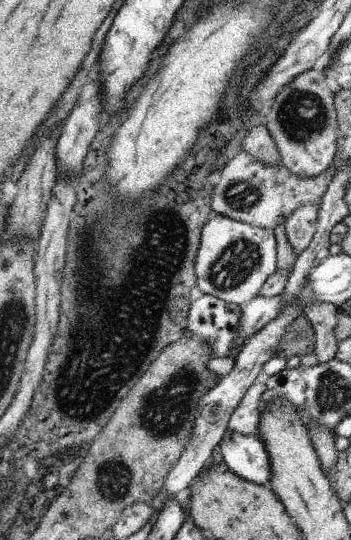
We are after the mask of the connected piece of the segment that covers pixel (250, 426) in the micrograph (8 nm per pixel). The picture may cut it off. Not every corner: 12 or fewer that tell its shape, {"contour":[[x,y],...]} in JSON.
{"contour":[[261,372],[231,414],[228,431],[258,436],[261,395],[268,375]]}

